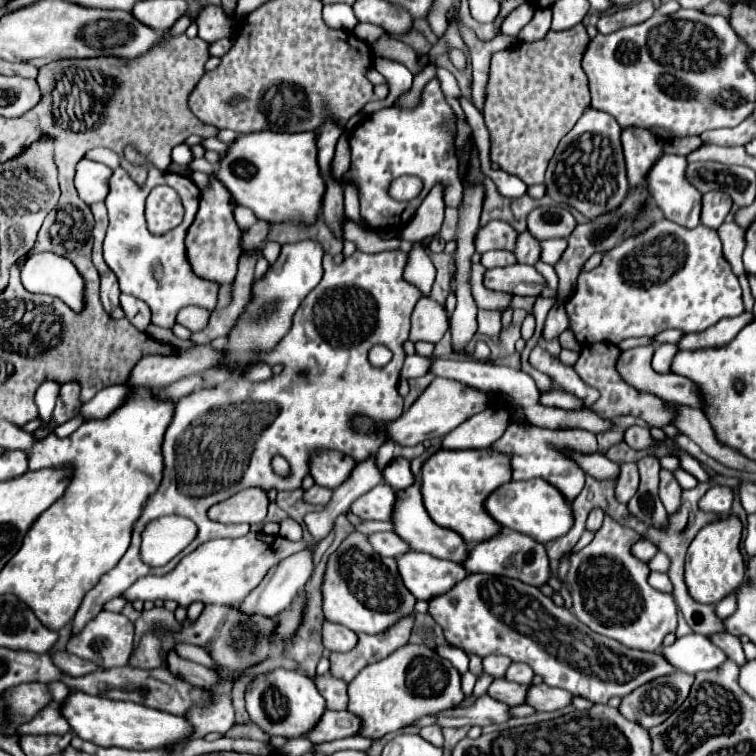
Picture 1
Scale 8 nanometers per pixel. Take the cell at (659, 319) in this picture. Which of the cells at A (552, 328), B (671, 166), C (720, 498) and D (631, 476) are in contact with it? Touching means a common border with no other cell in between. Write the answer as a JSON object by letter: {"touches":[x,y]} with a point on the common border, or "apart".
{"A":{"touches":[566,314]},"B":{"touches":[679,224]},"C":"apart","D":"apart"}

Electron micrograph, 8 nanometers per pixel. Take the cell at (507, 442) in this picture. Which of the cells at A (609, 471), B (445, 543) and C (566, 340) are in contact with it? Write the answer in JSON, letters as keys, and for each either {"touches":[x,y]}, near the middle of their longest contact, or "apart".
{"A":{"touches":[573,459]},"B":"apart","C":"apart"}

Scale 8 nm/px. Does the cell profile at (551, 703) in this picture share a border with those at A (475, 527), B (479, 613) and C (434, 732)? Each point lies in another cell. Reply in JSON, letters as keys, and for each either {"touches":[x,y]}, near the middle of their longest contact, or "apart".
{"A":"apart","B":{"touches":[558,687]},"C":"apart"}

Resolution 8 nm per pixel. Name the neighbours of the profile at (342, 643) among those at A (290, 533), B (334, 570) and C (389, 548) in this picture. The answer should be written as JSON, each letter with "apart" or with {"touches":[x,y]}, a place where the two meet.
{"A":"apart","B":{"touches":[341,624]},"C":"apart"}

